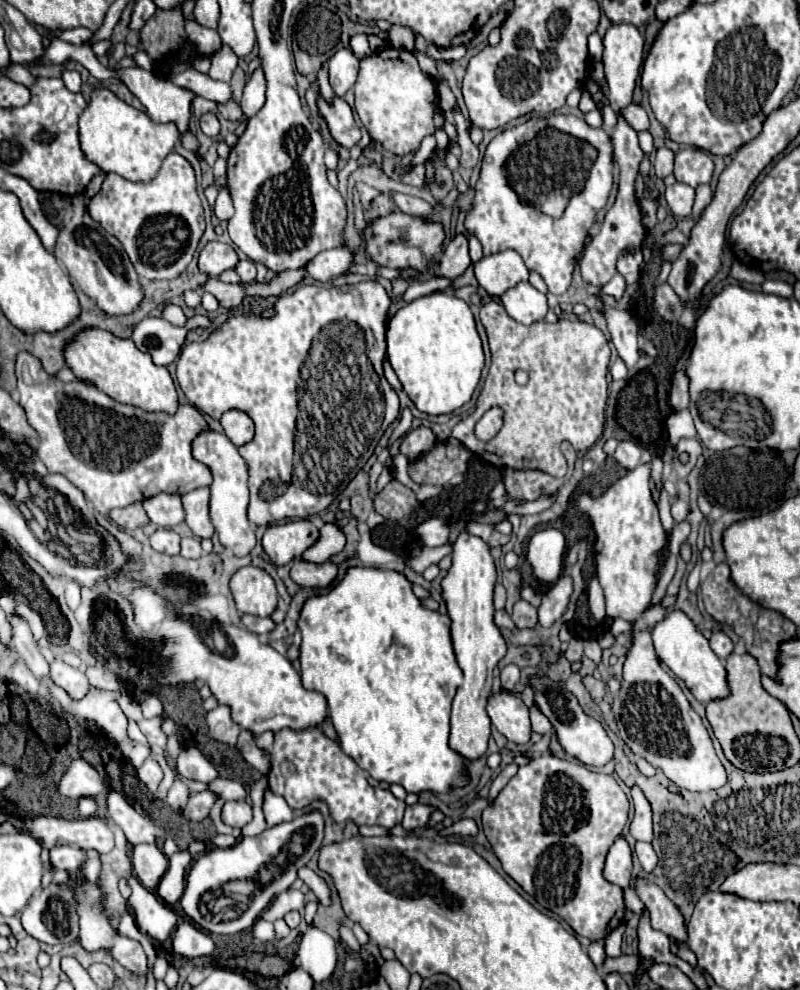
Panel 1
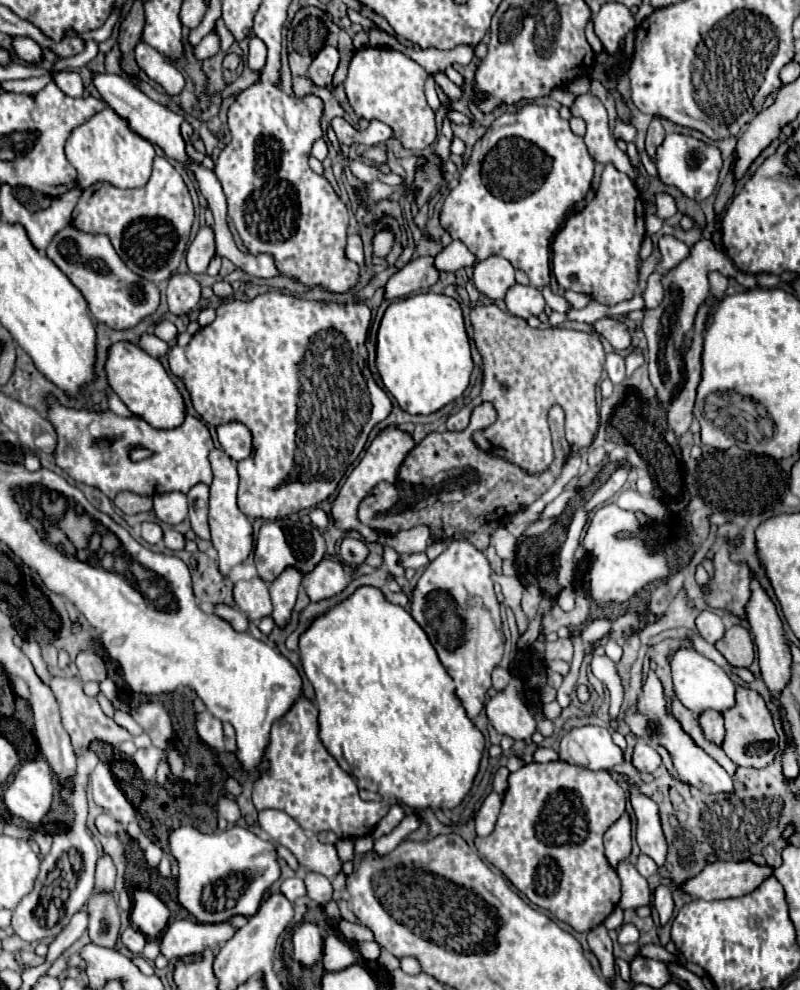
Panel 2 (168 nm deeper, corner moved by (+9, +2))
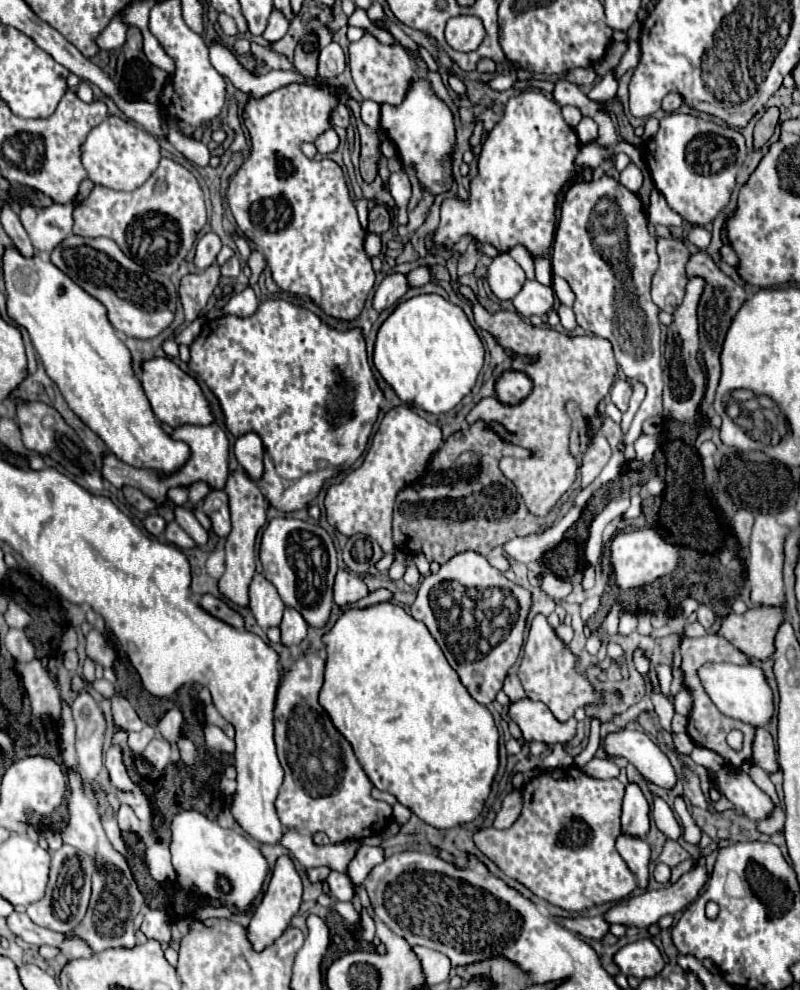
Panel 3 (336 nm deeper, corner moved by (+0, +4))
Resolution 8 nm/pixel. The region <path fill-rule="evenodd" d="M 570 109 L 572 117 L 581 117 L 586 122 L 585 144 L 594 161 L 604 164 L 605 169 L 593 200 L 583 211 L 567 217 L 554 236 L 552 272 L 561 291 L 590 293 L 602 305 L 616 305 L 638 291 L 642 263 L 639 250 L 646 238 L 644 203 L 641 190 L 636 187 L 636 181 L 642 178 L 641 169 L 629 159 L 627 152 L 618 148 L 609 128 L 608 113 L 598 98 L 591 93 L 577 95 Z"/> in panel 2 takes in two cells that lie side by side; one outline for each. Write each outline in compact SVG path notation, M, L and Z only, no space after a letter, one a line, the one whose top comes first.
M591 93L577 95L571 105L572 117L581 117L586 122L584 140L594 161L604 165L615 165L617 170L627 174L631 180L642 178L638 164L629 159L627 152L620 150L608 123L605 106Z
M605 165L595 197L583 211L567 217L552 240L552 272L561 291L590 293L602 305L616 305L638 291L639 258L646 228L644 203L636 181L615 165Z

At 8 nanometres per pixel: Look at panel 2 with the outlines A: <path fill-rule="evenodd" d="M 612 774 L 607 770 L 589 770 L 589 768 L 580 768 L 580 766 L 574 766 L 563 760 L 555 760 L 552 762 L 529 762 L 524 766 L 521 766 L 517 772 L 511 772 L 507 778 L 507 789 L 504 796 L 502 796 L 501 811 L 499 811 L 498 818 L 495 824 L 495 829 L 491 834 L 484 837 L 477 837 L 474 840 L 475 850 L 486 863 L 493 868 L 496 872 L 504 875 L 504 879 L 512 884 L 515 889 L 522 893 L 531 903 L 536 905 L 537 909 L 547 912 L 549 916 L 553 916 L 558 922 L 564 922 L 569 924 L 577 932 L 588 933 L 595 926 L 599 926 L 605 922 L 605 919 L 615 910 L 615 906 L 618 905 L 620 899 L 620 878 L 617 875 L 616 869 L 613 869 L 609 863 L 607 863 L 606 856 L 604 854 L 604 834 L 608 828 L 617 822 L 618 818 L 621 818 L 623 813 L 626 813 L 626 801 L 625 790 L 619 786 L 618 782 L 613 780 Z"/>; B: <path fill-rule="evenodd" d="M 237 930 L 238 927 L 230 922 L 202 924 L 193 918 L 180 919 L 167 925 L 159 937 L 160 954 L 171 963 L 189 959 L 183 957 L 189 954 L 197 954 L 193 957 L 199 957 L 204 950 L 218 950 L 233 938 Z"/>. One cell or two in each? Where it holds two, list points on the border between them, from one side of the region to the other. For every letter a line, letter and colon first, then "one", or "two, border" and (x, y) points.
A: one
B: one

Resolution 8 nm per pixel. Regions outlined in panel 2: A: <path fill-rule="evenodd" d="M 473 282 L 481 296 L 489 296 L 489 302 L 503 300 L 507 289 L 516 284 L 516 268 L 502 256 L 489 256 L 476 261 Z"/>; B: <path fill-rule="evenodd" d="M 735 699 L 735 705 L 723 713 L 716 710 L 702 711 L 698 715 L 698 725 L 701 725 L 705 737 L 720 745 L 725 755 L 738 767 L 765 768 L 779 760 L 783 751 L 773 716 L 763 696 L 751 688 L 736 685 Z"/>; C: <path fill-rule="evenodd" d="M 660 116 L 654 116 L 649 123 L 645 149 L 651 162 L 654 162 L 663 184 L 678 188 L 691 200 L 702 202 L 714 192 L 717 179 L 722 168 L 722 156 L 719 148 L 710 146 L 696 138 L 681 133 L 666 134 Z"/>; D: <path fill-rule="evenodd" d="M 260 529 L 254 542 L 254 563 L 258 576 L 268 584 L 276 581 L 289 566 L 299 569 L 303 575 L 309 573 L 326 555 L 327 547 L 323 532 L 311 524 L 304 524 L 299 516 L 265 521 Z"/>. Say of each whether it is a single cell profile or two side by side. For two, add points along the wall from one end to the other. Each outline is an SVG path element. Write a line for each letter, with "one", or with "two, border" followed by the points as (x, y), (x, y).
A: one
B: two, border (722, 713), (724, 734), (723, 741), (719, 744)
C: two, border (666, 134), (656, 148), (654, 161)
D: one

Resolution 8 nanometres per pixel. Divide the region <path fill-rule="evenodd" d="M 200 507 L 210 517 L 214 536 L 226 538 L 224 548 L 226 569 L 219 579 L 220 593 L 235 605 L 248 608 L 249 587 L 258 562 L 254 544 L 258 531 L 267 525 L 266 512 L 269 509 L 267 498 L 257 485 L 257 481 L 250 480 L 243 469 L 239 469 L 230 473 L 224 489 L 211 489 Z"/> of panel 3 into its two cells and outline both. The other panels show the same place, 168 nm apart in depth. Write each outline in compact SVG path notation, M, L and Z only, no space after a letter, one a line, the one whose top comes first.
M243 469L231 472L226 481L226 494L229 498L231 514L231 531L225 541L225 566L224 575L219 579L220 593L227 600L240 607L249 607L249 587L255 576L258 556L255 553L256 534L267 525L269 503L263 491L257 485L257 481L250 480Z
M211 489L211 492L205 496L200 507L210 517L212 523L211 531L214 536L222 539L227 538L232 525L229 498L225 490Z

